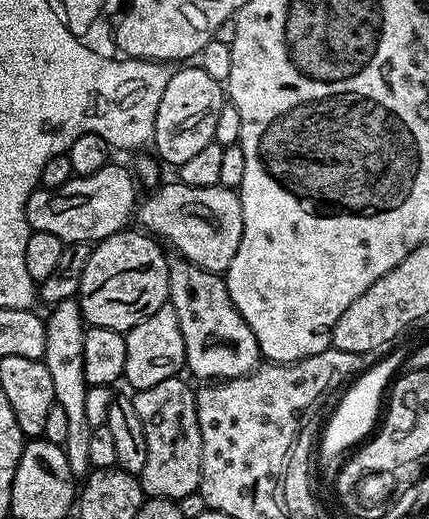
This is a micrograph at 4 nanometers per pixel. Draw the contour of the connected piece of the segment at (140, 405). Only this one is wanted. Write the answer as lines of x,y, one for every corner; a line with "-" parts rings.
177,376
131,395
146,432
146,464
138,475
148,498
191,498
200,489
202,428
198,428
196,390

